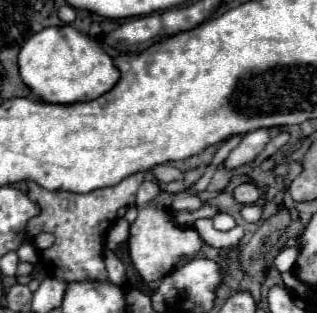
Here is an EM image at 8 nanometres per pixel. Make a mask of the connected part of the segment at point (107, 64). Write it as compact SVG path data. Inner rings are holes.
M71 25L47 27L33 35L19 51L19 71L23 83L47 103L93 101L107 93L121 77L113 59L103 51L97 39L79 33Z

